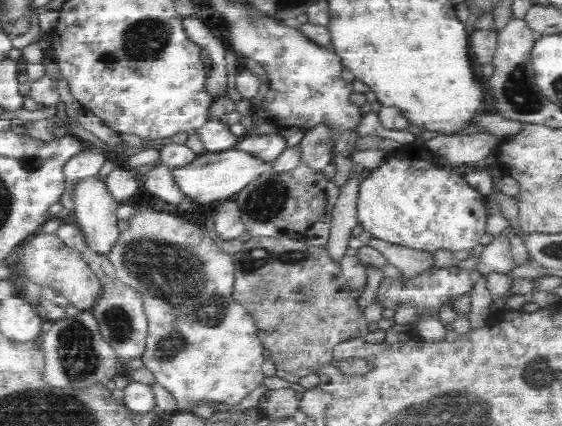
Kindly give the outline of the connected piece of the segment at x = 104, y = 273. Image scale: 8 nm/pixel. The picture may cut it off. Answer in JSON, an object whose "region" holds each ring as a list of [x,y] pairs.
{"region":[[[61,224],[55,235],[68,247],[80,253],[80,256],[86,261],[86,264],[96,274],[99,282],[102,284],[103,292],[100,299],[92,308],[93,315],[97,320],[99,331],[108,341],[108,344],[114,349],[116,358],[120,363],[129,364],[135,358],[141,358],[144,354],[147,341],[147,318],[144,314],[143,302],[140,294],[128,288],[116,277],[114,267],[109,257],[90,251],[84,241],[84,235],[77,226],[72,224]]]}

